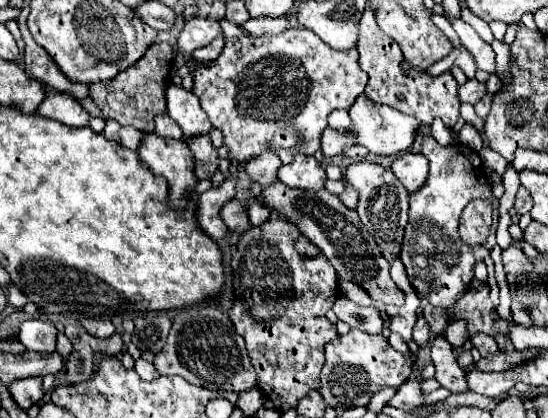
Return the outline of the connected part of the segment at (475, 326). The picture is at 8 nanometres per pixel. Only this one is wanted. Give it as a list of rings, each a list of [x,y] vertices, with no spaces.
[[[478,279],[474,285],[470,285],[470,289],[462,295],[462,299],[458,299],[452,319],[464,319],[468,323],[470,335],[474,333],[492,335],[494,331],[502,331],[508,335],[508,323],[502,321],[492,311],[490,287],[482,285]]]

